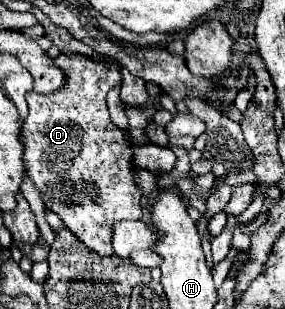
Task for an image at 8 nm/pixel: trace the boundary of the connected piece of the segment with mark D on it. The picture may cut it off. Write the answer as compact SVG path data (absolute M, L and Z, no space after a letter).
M61 54L55 58L55 64L65 70L67 82L65 86L55 94L39 94L29 92L27 104L29 104L29 116L23 122L21 140L25 146L23 162L25 168L35 182L35 186L41 190L41 198L49 210L53 210L65 226L93 252L99 256L113 256L111 246L111 226L117 220L139 220L141 218L141 192L133 184L135 168L133 168L133 152L131 144L125 138L123 130L119 130L109 116L109 108L105 102L105 96L111 88L121 86L121 74L115 66L97 62L93 58L87 58L85 54Z

